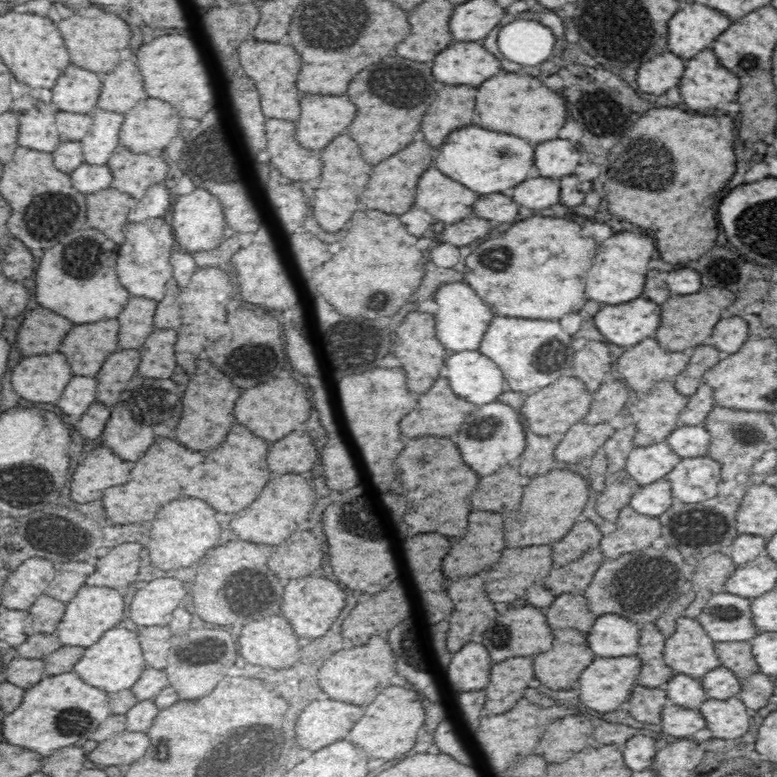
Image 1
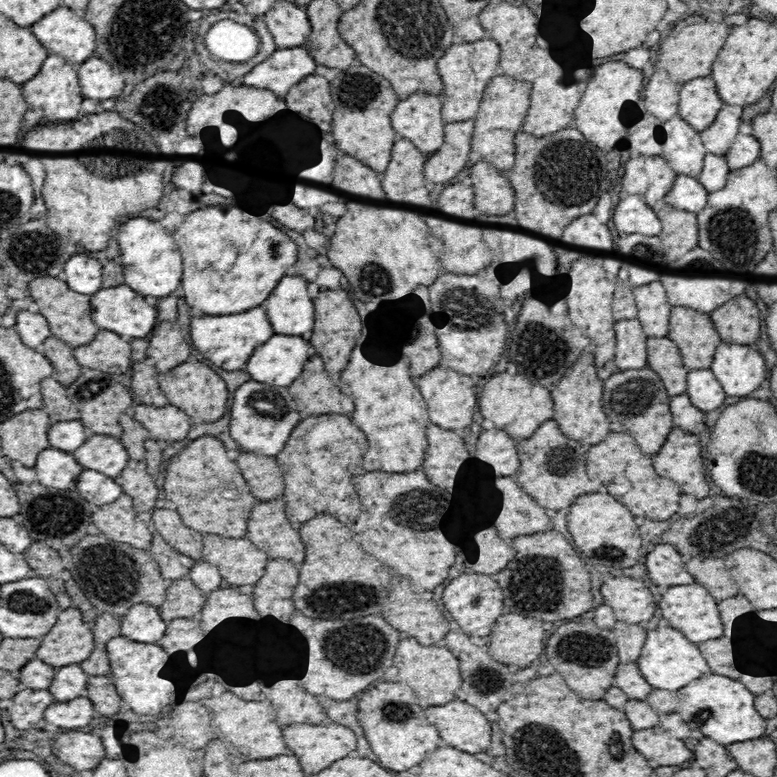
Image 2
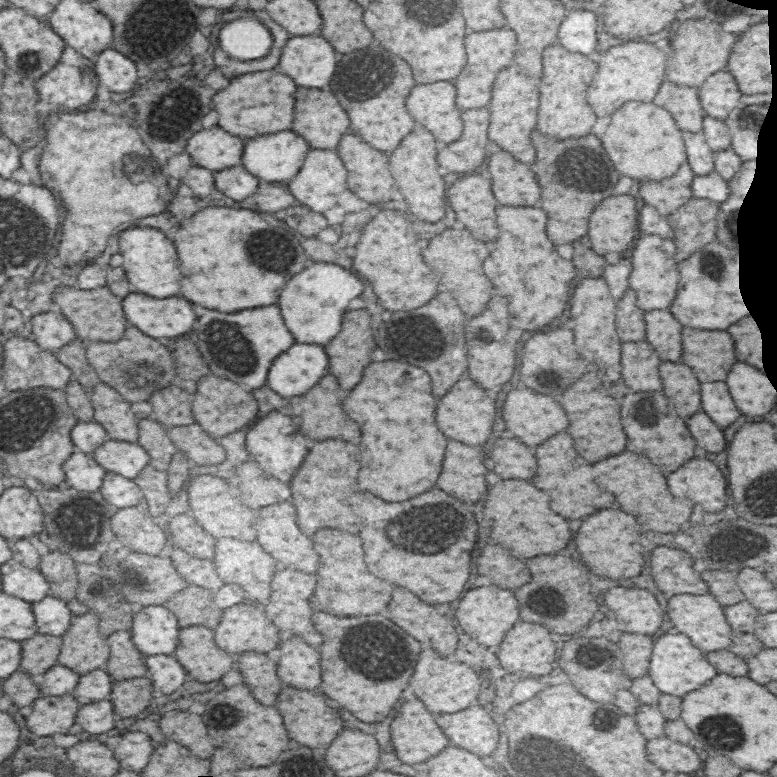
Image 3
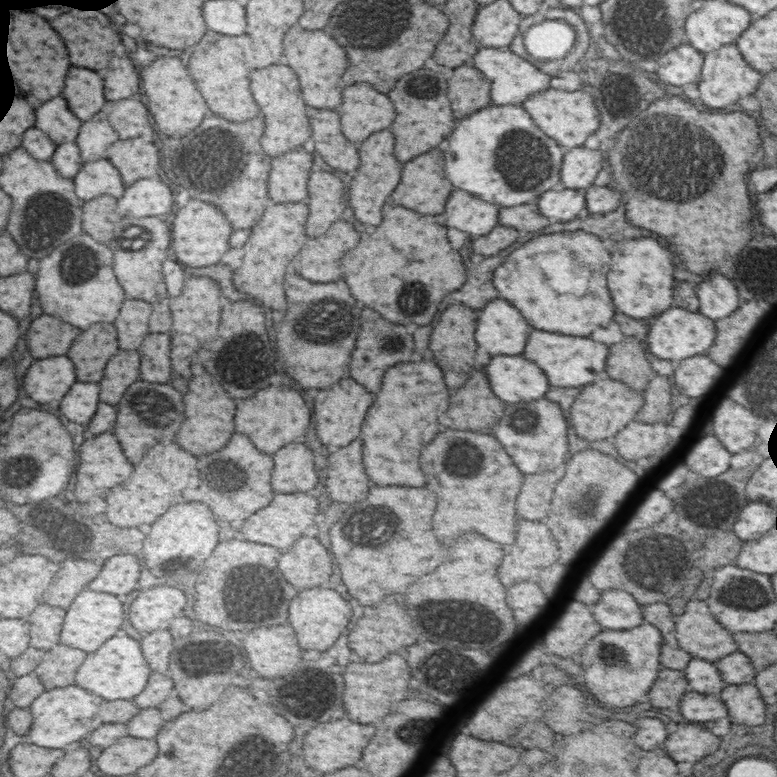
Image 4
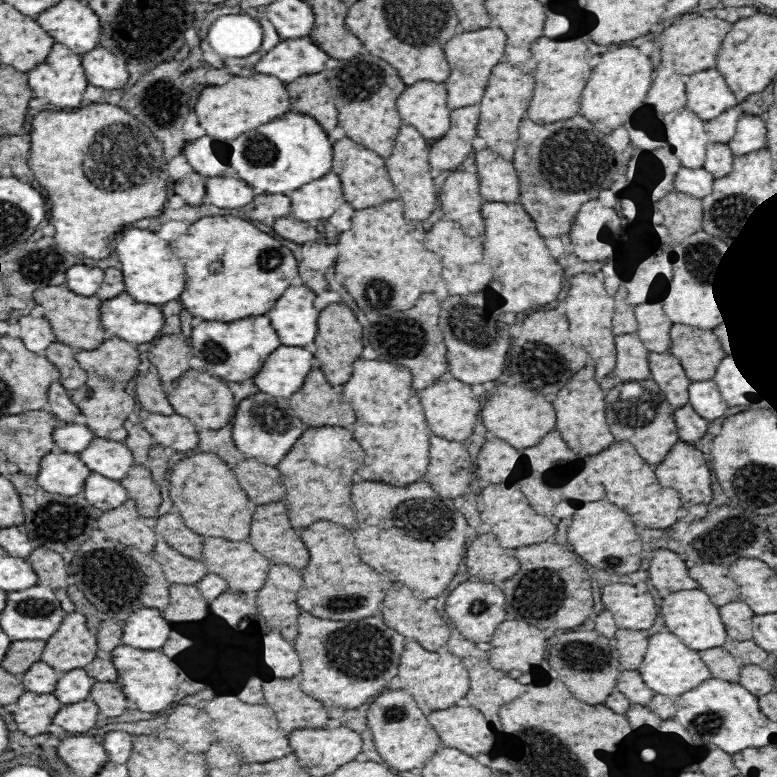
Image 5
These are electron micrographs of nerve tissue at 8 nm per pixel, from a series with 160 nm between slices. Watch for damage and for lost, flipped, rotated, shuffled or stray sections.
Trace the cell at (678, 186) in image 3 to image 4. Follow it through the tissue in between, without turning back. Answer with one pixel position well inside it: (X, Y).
(135, 159)

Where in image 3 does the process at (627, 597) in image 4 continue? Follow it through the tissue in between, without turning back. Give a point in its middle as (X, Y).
(155, 630)

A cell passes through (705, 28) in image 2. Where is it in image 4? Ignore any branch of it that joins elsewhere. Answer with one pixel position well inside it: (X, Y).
(88, 45)

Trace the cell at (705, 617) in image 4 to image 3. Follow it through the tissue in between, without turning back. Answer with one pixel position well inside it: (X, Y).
(84, 649)

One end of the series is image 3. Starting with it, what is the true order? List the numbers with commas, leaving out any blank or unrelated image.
3, 1, 5, 2, 4

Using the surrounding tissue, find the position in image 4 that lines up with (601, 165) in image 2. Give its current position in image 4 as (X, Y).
(176, 154)

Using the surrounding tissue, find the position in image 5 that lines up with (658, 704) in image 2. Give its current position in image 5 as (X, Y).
(657, 709)

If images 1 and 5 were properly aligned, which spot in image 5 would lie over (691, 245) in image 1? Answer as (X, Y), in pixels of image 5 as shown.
(79, 242)

